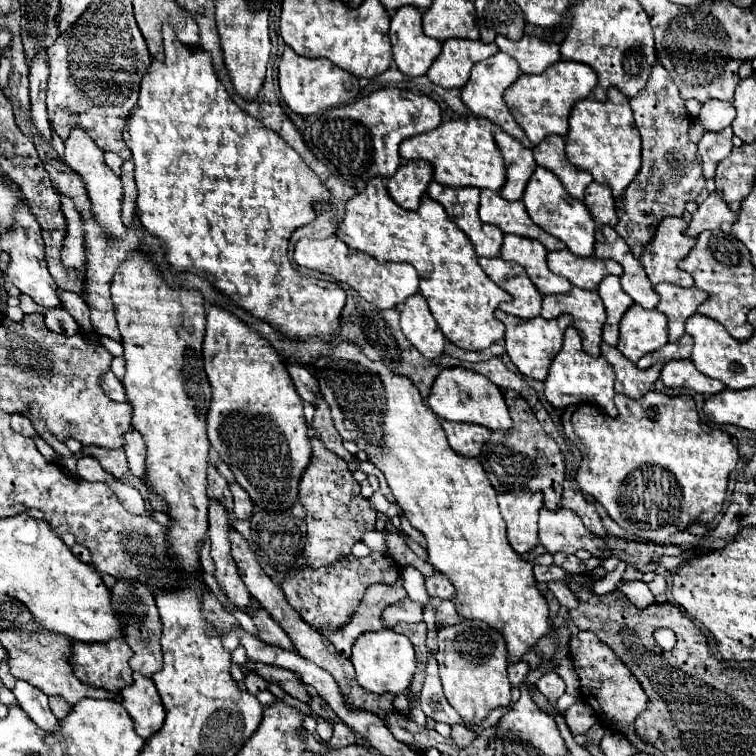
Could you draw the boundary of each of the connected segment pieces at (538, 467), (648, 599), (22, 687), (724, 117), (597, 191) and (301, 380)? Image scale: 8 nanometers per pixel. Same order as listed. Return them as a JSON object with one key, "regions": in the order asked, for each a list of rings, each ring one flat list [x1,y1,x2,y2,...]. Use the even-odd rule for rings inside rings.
{"regions":[[[505,391,505,401,509,413,513,417,511,431,493,431,491,439,485,443,481,451,481,465,491,481,491,485,503,491,541,491,545,495,545,509,559,511,561,509,561,495,563,495,563,479,565,479,565,461,559,451,559,445,543,431,541,423,535,419,529,403,513,393]],[[619,581,617,589,619,589,621,593,625,593,625,597,627,597,633,605,637,605,639,609,645,609,645,607,649,607,649,605,655,603,655,597,651,595,649,587,647,587,643,581]],[[17,681,15,687,13,687,13,693,15,693,17,703,21,705,21,709,41,729,51,731,51,733,55,733,59,729,59,719,51,713,49,703,47,703,47,695,41,689,37,689,37,687,33,687,33,685,25,683,25,681]],[[711,99,707,103,703,103,701,113,699,113,699,121,701,125,709,131,721,131,725,127,729,127,735,119,735,107,729,101,719,101,719,99]],[[593,181,585,193,585,205,589,207,595,225,597,225,597,241,601,239,601,225,615,227,617,225,617,213,615,213,615,199,611,195,611,189,607,185,601,185]],[[289,363,287,369,289,369,289,375,291,375,291,379,293,379,293,383,295,383,295,389,297,389,297,393,301,395,301,399,315,405,317,399,321,397,319,383,311,377,311,373,309,373,303,365]]]}

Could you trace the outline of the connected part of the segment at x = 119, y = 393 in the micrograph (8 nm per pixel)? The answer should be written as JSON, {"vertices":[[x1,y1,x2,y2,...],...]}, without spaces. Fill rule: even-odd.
{"vertices":[[105,371,101,375,101,389,105,391,105,395,113,401,125,401,127,395,125,395,125,389,123,385,119,383,119,379,113,375,113,371]]}

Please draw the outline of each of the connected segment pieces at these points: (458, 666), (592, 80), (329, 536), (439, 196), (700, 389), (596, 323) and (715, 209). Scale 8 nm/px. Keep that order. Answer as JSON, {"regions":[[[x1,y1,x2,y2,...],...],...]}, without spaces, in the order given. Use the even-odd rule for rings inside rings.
{"regions":[[[461,621,453,627,443,627,439,633,439,675,443,683,443,693,449,701,449,705,461,715,465,723,481,723,493,709,507,707,511,703,511,683,507,679,507,647,503,641,503,635,481,621]],[[561,59,555,65,551,65,549,69,545,69,545,73,519,75,517,81,503,93,503,99,509,107,509,113,513,113,513,119,525,131,529,141,533,145,537,145,549,133,555,133,561,137,567,135,569,113,571,113,573,105,579,99,587,99,591,95,595,83,597,83,597,77,589,65]],[[311,439,313,457,305,469,299,487,299,503,307,511,307,543,303,547,303,563,311,569,333,565,351,553,351,547,361,541,365,531,375,529,375,509,361,495,359,483,347,469,347,461,323,447,319,439]],[[433,181,429,183,427,193,445,207,449,219,473,241,479,257,499,255,503,233,501,229,493,229,493,225,483,223,477,217,479,191,475,187,447,187]],[[689,359,665,363,661,369,661,381,665,383,665,387,693,389,695,393,701,393,701,395,715,395,725,389,725,385,721,381,699,373]],[[571,287,571,291,563,295,545,295,541,317,551,319,561,313,569,313,573,317,573,325,583,339,583,349,597,357,601,345,601,327,607,319,603,301,597,291]],[[713,191,709,197,699,205,699,209,693,213,691,223,687,225,685,233,689,237,699,237,699,233,707,229,719,229,725,233,731,233,731,227,737,219,737,213,733,213,725,201,721,201,721,193]]]}

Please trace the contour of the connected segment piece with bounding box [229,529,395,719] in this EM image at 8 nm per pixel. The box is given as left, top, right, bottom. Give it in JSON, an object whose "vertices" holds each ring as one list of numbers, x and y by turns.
{"vertices":[[235,529,229,531,229,541,231,541,231,557,235,559,237,569,239,569,239,575,241,575,241,579,243,579,243,583,247,585,251,597,253,597,255,601,259,601,259,605,261,605,263,609,269,611,269,615,275,619,275,623,289,635,289,639,291,639,295,651,297,651,301,657,309,659,311,663,319,665,321,669,325,669,327,673,331,673,331,675,335,677,335,681,337,681,337,685,339,685,339,689,341,689,341,693,343,693,345,703,347,703,349,707,353,705,353,709,361,709,361,711,375,713,375,715,381,717,381,719,385,719,391,709,395,711,395,707,393,707,395,695,383,693,381,697,377,697,377,695,373,695,373,693,365,693,365,689,361,689,361,687,357,685,355,673,353,673,353,663,351,663,349,659,343,659,343,657,337,653,337,649,335,649,329,641,325,641,323,635,319,635,311,625,307,625,307,623,295,613,295,609,287,603,287,599,285,599,281,587,277,587,277,585,265,575,265,571,259,567,259,563,257,563,255,555,253,555,249,543,241,537,241,533,237,533]]}

